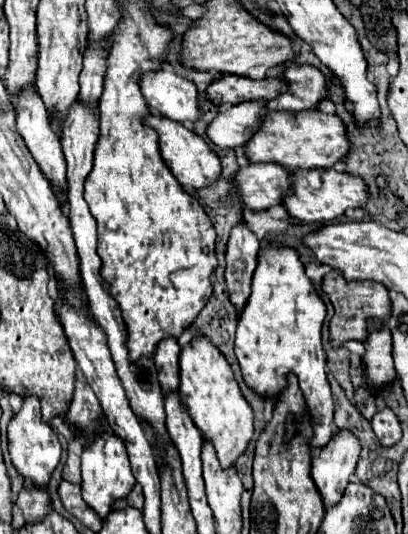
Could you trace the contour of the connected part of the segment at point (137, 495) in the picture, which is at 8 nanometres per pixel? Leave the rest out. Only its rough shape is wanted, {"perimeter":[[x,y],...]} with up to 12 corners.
{"perimeter":[[134,484],[126,498],[114,502],[114,508],[142,510],[144,504],[142,486]]}

